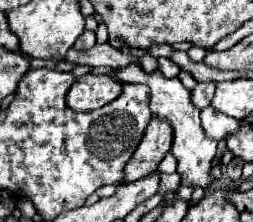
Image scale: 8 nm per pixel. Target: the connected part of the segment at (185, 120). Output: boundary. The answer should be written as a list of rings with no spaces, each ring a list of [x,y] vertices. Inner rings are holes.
[[[135,64],[121,68],[115,74],[115,78],[119,82],[131,82],[131,84],[135,82],[135,84],[145,84],[151,88],[151,112],[153,112],[153,116],[167,120],[175,130],[171,152],[177,158],[177,172],[181,176],[181,184],[207,190],[213,184],[211,162],[213,162],[215,152],[217,152],[217,142],[213,142],[209,136],[205,136],[205,130],[201,130],[199,110],[193,106],[193,102],[189,102],[191,92],[181,84],[179,78],[165,78],[159,70],[155,74],[147,74]]]

